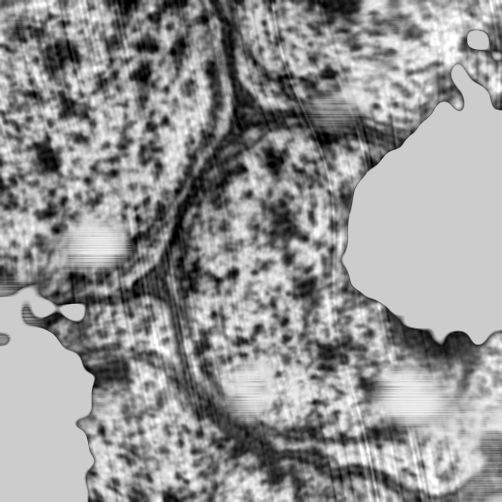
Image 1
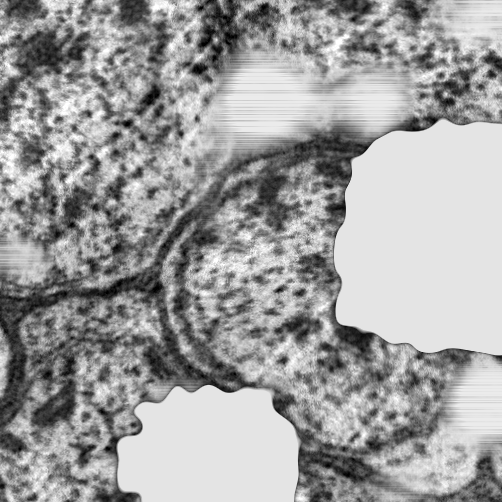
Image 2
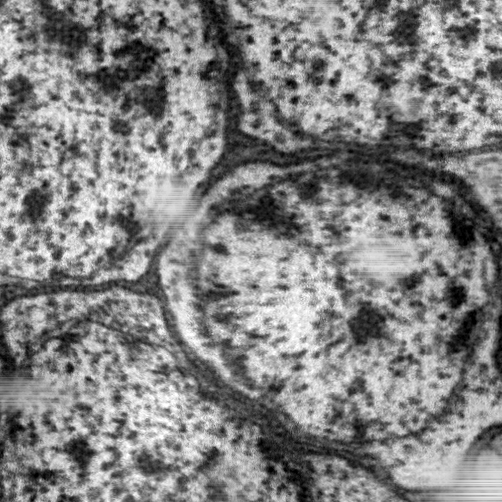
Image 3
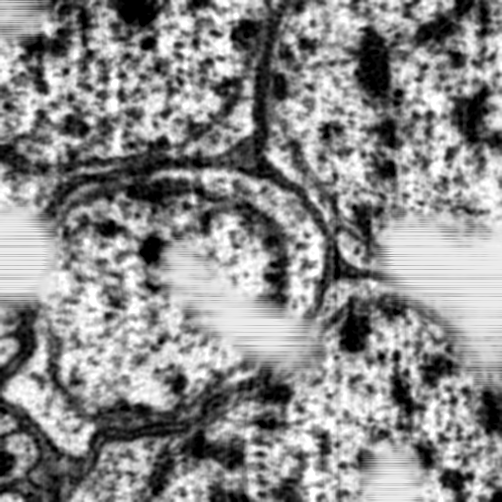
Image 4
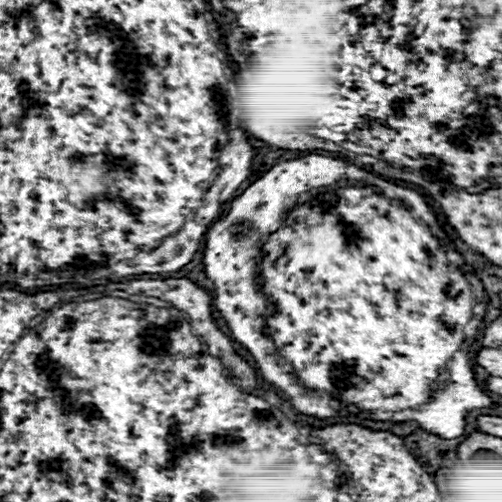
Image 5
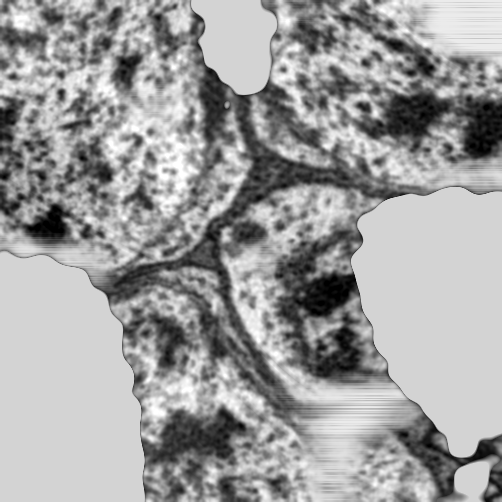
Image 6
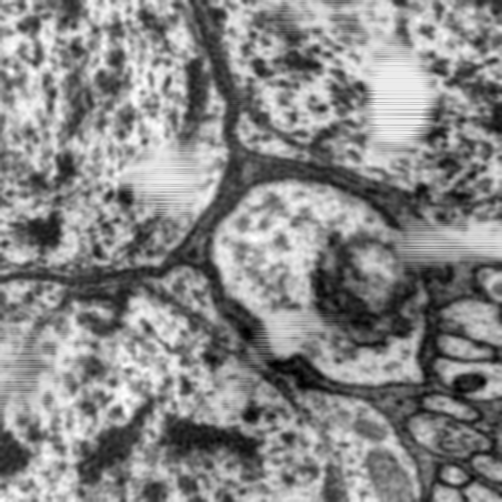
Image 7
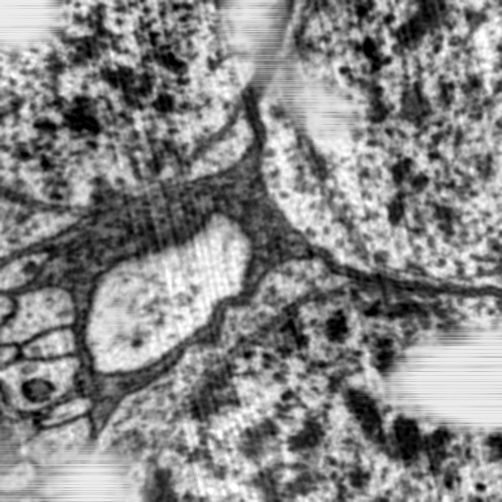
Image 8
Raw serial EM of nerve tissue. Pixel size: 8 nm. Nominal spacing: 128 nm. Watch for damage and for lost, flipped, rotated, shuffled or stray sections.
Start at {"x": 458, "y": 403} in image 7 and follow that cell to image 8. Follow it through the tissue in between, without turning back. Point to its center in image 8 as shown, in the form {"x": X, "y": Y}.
{"x": 81, "y": 405}

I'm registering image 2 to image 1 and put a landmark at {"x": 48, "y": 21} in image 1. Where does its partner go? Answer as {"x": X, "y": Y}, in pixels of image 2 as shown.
{"x": 47, "y": 30}

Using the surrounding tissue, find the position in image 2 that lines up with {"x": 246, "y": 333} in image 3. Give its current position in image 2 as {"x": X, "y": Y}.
{"x": 237, "y": 315}

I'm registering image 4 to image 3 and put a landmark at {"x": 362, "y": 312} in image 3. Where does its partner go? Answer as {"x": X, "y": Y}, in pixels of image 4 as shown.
{"x": 160, "y": 313}

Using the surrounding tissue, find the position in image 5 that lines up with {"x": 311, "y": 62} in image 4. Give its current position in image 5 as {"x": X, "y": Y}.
{"x": 185, "y": 60}

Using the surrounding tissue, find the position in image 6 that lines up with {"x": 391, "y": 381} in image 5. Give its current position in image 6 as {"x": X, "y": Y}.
{"x": 378, "y": 375}

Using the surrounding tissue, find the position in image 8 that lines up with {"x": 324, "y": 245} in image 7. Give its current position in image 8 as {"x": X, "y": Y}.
{"x": 170, "y": 257}

